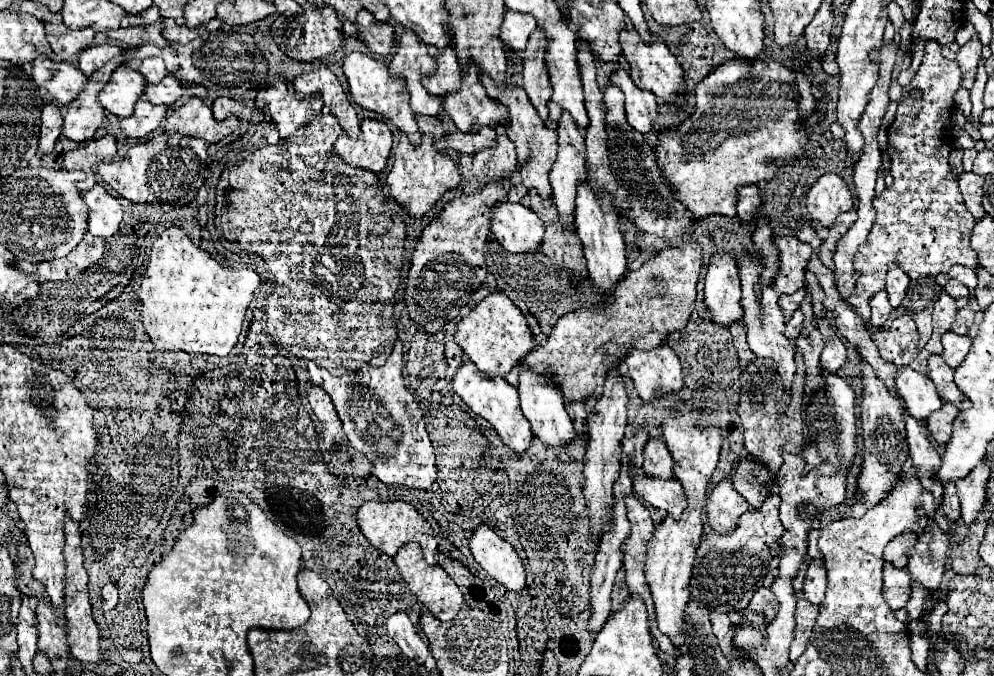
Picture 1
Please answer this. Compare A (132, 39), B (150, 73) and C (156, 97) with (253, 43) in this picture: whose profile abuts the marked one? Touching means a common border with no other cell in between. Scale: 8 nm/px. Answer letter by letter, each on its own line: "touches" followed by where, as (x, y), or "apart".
A: touches (148, 44)
B: touches (152, 56)
C: touches (176, 76)

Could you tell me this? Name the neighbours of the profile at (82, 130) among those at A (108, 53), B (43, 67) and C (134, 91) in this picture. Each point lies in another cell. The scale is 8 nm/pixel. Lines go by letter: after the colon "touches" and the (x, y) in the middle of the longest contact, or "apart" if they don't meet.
A: touches (105, 63)
B: touches (79, 92)
C: touches (103, 88)

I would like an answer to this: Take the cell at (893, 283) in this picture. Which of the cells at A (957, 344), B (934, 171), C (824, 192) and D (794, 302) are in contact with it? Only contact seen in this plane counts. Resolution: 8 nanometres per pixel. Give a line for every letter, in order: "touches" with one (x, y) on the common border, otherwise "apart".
A: apart
B: touches (885, 280)
C: apart
D: apart

